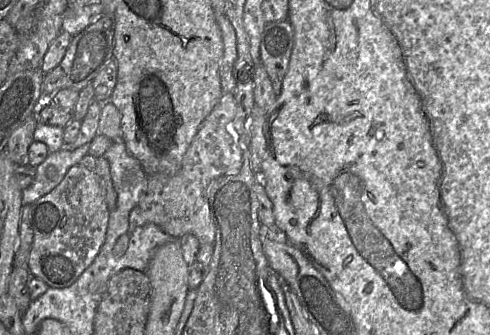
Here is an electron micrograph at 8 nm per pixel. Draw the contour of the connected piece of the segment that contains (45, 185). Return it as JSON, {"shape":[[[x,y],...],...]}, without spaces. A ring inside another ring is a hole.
{"shape":[[[86,143],[69,150],[64,145],[60,150],[49,153],[46,159],[35,167],[34,181],[22,190],[23,205],[32,204],[58,186],[67,171],[79,164],[88,153],[89,147],[90,143]]]}

